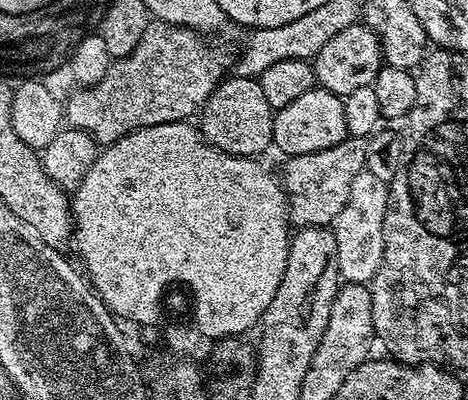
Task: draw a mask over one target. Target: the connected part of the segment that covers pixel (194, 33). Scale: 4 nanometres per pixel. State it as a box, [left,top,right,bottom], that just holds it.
[66,20,228,144]

